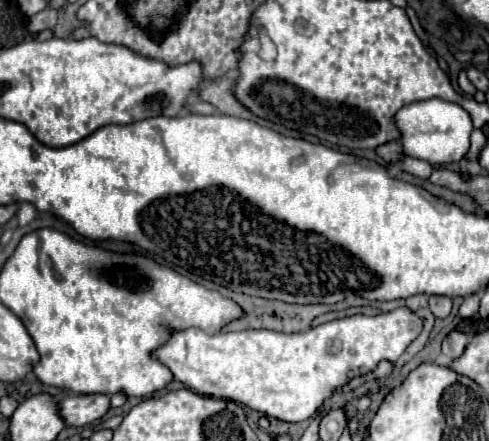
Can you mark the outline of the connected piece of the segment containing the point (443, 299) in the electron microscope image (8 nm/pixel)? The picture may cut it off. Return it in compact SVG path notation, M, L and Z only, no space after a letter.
M430 296L428 304L436 318L446 318L452 310L452 298L448 298L448 296Z

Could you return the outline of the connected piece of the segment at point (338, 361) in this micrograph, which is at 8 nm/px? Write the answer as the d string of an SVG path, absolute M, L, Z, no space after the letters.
M408 308L378 316L356 314L296 334L242 330L208 336L188 328L172 332L170 340L154 352L154 358L166 364L178 382L198 394L226 398L284 422L302 422L312 418L352 378L372 372L380 360L396 362L420 332L422 320Z

